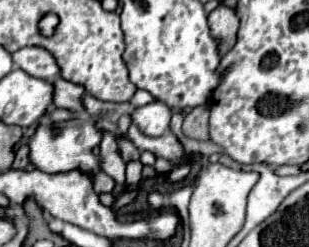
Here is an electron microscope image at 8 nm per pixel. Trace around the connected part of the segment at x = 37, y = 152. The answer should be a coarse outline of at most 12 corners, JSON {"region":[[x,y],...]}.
{"region":[[81,119],[39,125],[33,165],[47,173],[99,173],[101,131]]}

